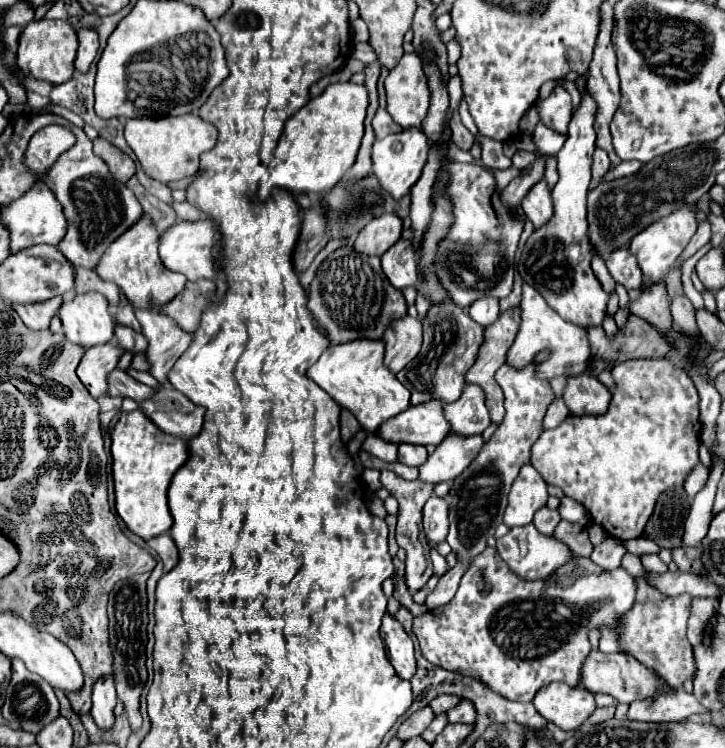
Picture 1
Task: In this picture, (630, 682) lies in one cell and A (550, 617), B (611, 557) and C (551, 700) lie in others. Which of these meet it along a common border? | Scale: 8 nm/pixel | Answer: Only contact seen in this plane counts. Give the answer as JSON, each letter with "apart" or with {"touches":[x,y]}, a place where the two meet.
{"A":{"touches":[581,666]},"B":"apart","C":{"touches":[587,689]}}

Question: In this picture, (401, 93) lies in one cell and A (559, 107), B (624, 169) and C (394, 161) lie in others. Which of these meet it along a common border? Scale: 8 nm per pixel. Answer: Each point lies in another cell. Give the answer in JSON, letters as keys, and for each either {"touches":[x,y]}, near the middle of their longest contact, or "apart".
{"A":"apart","B":"apart","C":{"touches":[411,127]}}

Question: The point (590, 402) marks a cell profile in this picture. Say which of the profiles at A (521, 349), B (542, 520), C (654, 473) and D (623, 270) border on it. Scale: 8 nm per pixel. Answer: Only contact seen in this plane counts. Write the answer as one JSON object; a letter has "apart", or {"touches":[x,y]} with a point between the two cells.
{"A":{"touches":[577,375]},"B":"apart","C":{"touches":[595,414]},"D":"apart"}

